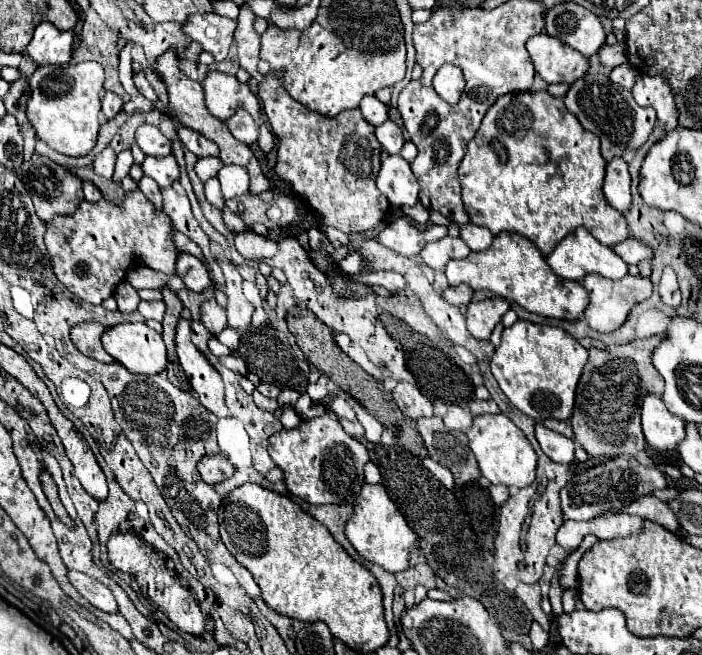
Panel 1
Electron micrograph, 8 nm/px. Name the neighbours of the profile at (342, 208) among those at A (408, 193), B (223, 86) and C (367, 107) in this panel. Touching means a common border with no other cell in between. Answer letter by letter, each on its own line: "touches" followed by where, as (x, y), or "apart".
A: touches (378, 188)
B: touches (259, 103)
C: touches (364, 118)

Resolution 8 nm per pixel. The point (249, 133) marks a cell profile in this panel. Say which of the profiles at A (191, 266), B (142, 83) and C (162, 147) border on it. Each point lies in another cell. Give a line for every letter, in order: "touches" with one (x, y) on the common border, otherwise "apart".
A: apart
B: apart
C: apart

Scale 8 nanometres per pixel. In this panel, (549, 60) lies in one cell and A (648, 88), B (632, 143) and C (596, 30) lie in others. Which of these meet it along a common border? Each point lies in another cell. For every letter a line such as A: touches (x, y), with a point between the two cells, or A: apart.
A: apart
B: touches (578, 79)
C: touches (567, 44)

